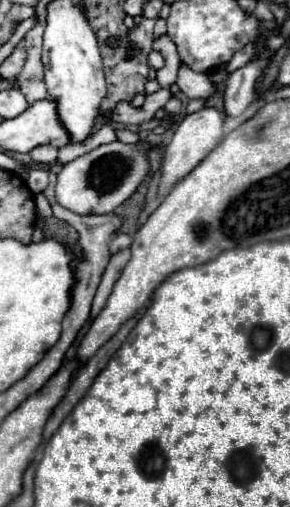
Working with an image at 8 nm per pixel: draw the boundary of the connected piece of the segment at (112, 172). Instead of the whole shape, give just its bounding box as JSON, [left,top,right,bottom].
[57,140,151,214]

